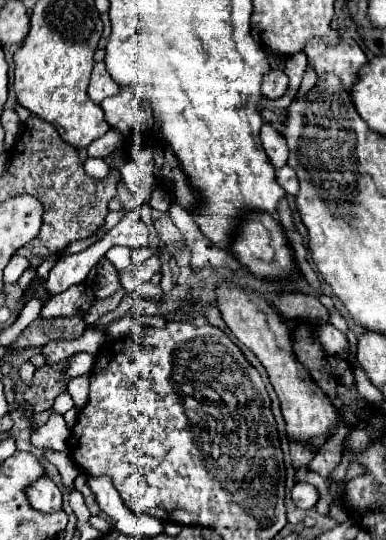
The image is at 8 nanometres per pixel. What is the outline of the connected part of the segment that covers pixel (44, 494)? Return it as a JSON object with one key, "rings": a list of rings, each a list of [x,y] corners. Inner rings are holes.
{"rings":[[[46,475],[38,477],[36,481],[32,481],[26,487],[26,497],[28,497],[30,505],[38,511],[50,513],[50,511],[62,507],[62,493],[56,487],[56,483]]]}

